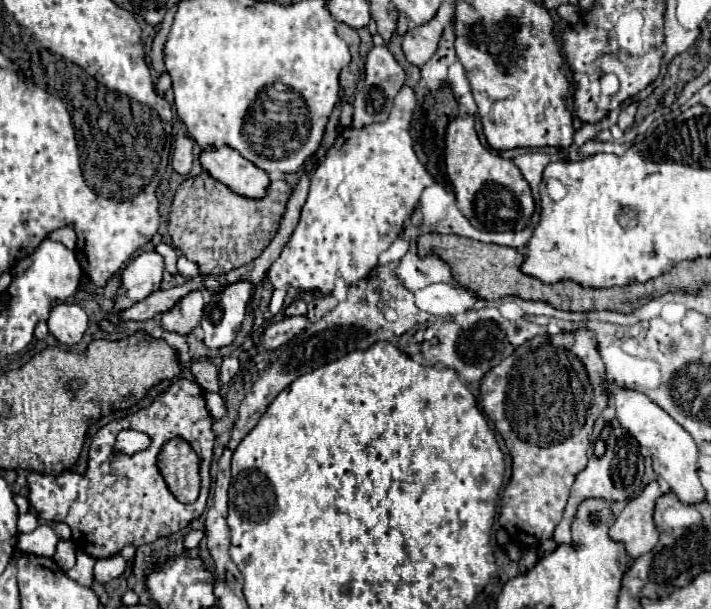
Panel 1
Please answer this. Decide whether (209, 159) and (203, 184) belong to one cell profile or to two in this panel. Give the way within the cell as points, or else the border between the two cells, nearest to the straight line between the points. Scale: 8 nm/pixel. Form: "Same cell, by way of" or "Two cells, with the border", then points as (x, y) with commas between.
Two cells, with the border (203, 170), (208, 171), (214, 179), (224, 183), (234, 193), (248, 199), (263, 199), (267, 197), (271, 182)

